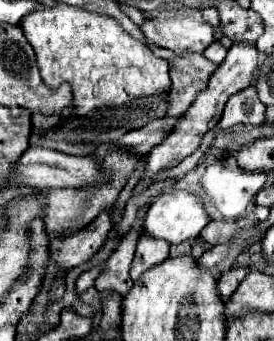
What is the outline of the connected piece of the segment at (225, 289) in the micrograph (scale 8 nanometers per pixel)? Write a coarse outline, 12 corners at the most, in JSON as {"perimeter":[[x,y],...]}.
{"perimeter":[[230,268],[218,280],[218,292],[224,302],[230,300],[248,268]]}

